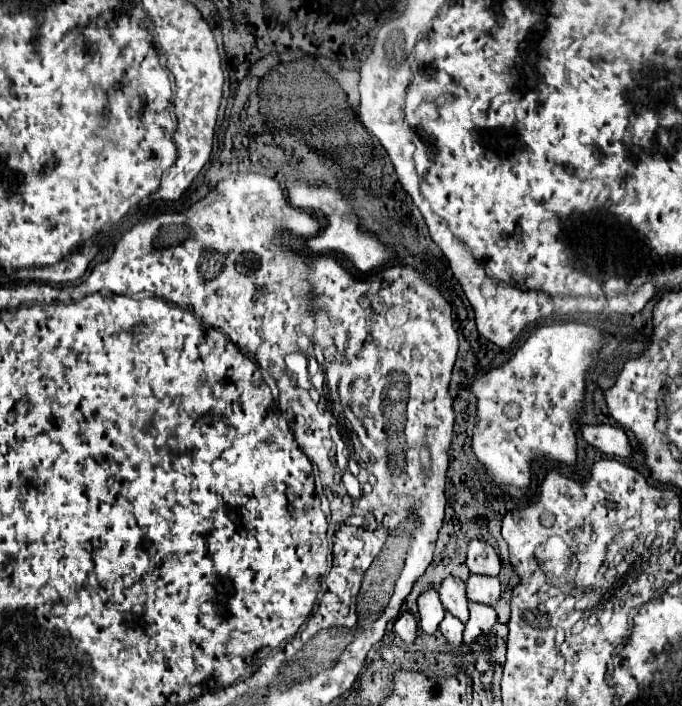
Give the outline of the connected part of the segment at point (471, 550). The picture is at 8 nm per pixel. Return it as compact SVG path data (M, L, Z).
M474 539L468 545L468 559L466 565L470 569L470 573L476 575L488 575L488 577L498 577L500 573L500 557L498 551L494 551L488 543Z

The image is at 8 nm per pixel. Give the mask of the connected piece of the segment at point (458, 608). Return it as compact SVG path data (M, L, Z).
M446 577L440 585L440 601L448 613L458 617L462 623L468 621L468 599L464 593L464 583L458 577Z

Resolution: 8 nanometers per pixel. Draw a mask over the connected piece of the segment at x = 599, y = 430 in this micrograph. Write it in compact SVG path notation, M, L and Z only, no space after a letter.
M584 425L582 427L582 435L592 447L600 449L606 455L620 457L620 459L626 459L626 457L634 455L634 449L630 447L628 435L620 427L612 427L612 425Z

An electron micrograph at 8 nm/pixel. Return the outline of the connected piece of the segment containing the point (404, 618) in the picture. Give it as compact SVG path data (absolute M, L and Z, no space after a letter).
M408 611L402 613L400 619L396 619L396 623L394 623L394 631L402 637L404 643L414 643L416 631L418 631L418 623L416 623L414 615Z

